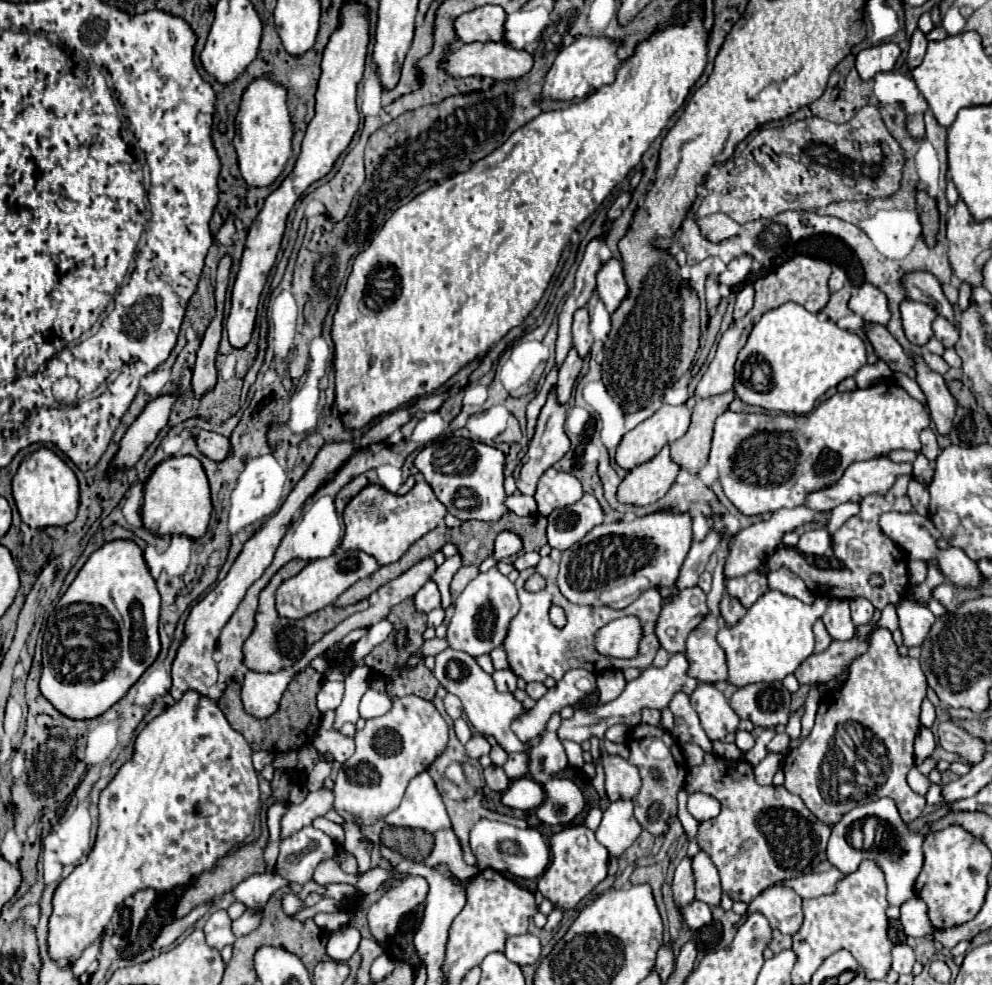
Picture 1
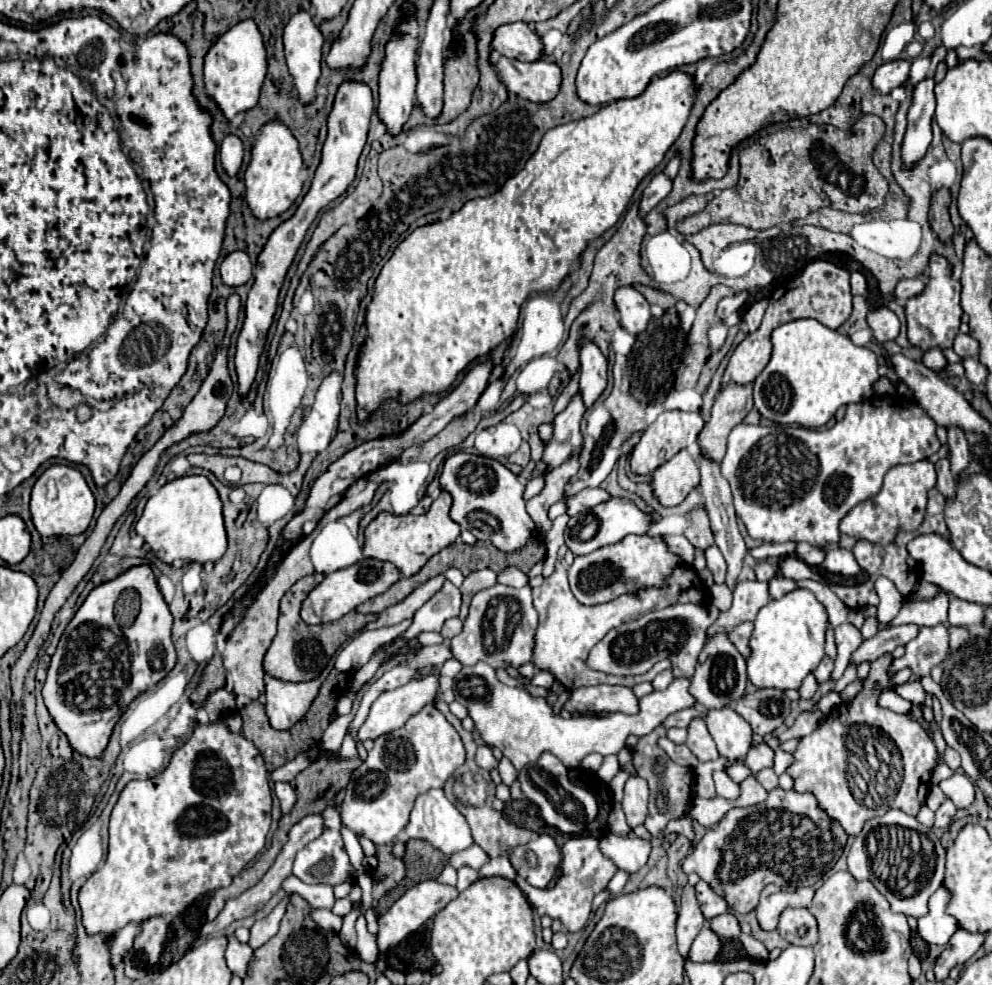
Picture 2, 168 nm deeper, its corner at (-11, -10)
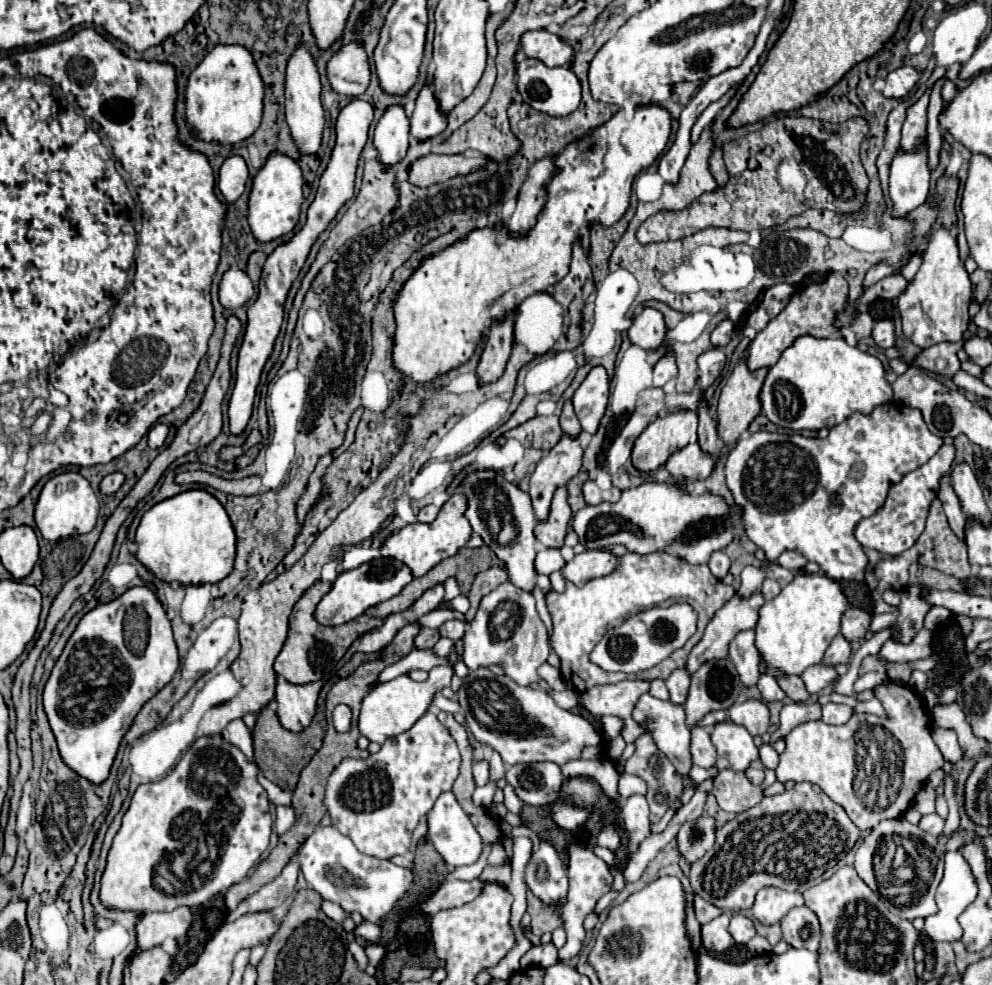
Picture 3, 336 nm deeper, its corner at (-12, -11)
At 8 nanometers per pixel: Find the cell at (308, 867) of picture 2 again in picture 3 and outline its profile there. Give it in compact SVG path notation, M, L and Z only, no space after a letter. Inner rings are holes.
M318 825L314 833L304 841L300 853L300 869L308 887L318 891L324 899L338 903L346 913L358 911L366 921L380 923L380 919L392 911L396 901L412 885L412 871L398 867L386 859L370 857L360 853L354 843L336 831L332 825ZM408 879L408 885L406 885Z

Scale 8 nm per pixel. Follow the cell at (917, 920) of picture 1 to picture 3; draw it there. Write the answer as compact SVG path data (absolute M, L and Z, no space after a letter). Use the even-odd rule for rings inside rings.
M948 851L946 853L946 869L944 869L944 877L938 885L936 891L936 905L938 905L938 913L926 917L926 935L932 941L958 941L962 937L962 927L958 923L958 915L976 899L976 883L972 879L972 871L968 867L968 863L964 861L964 857L958 851Z

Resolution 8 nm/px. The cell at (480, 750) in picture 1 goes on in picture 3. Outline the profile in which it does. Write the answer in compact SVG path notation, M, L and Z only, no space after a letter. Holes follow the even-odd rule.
M486 759L474 763L474 781L478 787L482 787L488 781L488 771L490 771L490 765Z

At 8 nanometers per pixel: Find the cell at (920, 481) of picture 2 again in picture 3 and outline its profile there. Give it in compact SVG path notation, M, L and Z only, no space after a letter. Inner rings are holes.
M942 445L940 451L928 463L906 473L900 483L890 487L886 503L872 517L866 517L856 525L854 529L856 541L862 547L880 551L882 555L900 555L902 551L910 549L924 531L930 503L938 491L938 479L950 471L952 461L954 461L954 445Z

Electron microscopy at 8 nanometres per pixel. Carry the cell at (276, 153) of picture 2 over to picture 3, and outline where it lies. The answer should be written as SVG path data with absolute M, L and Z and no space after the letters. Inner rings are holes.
M272 151L266 163L256 173L256 177L252 179L252 191L248 201L248 223L258 241L272 241L294 229L300 217L300 205L304 201L302 187L304 179L298 161L280 151Z

